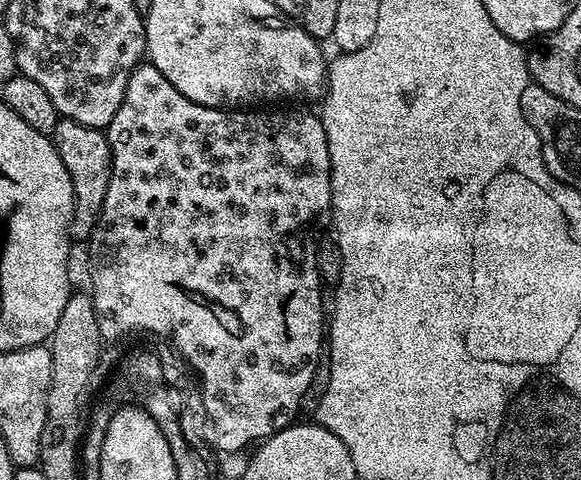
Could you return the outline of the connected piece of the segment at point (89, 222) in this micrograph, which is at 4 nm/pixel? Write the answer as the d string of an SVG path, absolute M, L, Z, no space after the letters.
M61 117L50 136L56 146L58 157L62 157L62 165L66 165L66 173L70 173L74 201L72 202L72 221L68 225L71 242L87 244L100 221L102 205L106 201L106 189L110 185L112 172L112 150L108 144L107 134L101 128L82 125L73 119Z

